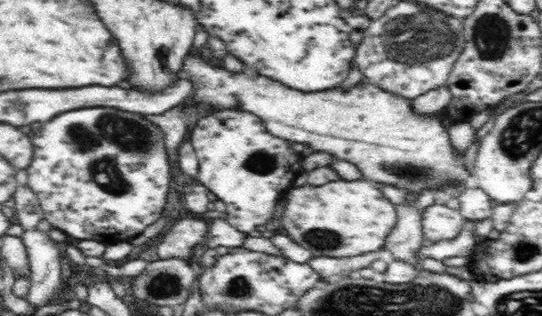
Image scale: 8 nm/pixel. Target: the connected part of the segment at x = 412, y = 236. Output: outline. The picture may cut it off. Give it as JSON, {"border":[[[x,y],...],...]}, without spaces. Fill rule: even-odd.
{"border":[[[408,192],[405,200],[395,206],[397,222],[388,234],[384,247],[392,252],[396,259],[412,262],[416,268],[422,270],[420,260],[415,257],[415,251],[424,245],[418,197],[420,194]]]}

